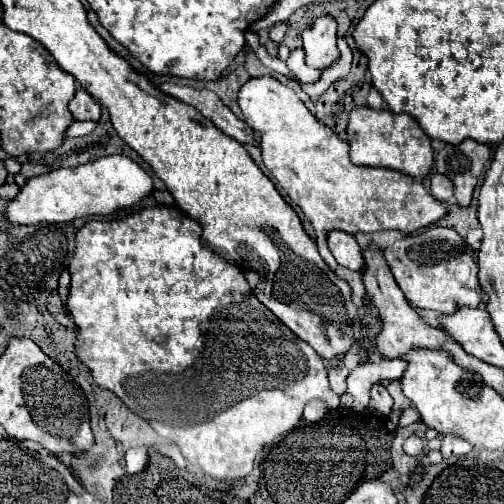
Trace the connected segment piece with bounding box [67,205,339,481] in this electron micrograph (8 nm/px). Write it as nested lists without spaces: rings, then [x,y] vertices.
[[[157,205],[141,209],[123,219],[111,219],[111,221],[91,219],[85,227],[79,229],[75,237],[75,255],[69,263],[69,275],[71,275],[71,289],[67,299],[67,313],[79,325],[79,334],[75,343],[76,353],[91,369],[95,383],[113,391],[135,415],[143,417],[161,437],[173,441],[189,463],[199,465],[207,475],[215,479],[233,481],[249,475],[257,453],[265,445],[273,443],[277,437],[289,435],[303,419],[303,407],[309,401],[321,399],[329,409],[339,407],[339,397],[329,387],[323,359],[305,341],[297,339],[291,333],[291,329],[285,327],[267,307],[259,303],[259,299],[253,295],[249,283],[245,281],[237,265],[227,263],[217,253],[201,245],[199,223],[187,217],[177,207]]]

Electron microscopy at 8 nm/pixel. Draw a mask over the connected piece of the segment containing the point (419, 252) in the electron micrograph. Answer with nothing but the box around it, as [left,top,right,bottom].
[385,227,483,315]

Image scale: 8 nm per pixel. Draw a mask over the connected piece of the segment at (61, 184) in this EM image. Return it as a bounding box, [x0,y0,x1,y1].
[7,155,153,225]

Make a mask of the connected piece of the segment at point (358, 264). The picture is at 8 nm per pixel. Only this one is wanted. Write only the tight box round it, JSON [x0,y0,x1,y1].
[329,231,365,275]

